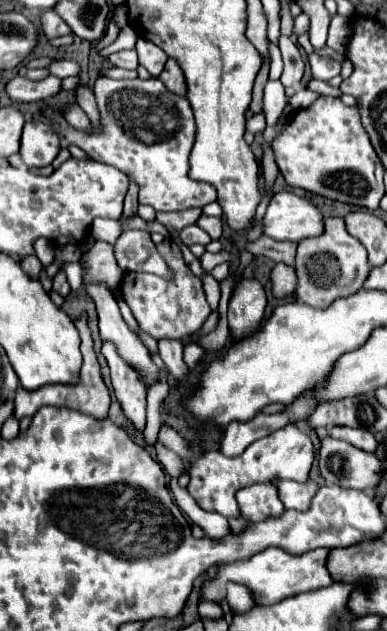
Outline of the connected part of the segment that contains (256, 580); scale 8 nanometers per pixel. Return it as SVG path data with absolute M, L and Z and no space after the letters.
M270 546L266 550L262 550L260 554L254 554L248 560L236 560L232 564L226 564L220 568L216 580L206 580L202 586L202 598L208 600L224 600L226 598L226 582L238 582L248 586L254 592L256 604L258 606L266 606L266 604L276 604L284 598L296 596L298 592L310 592L310 590L318 590L324 586L332 586L336 580L332 578L332 574L326 568L326 560L328 560L330 548L318 548L318 550L310 550L306 554L288 554L286 550L278 548L278 546Z

